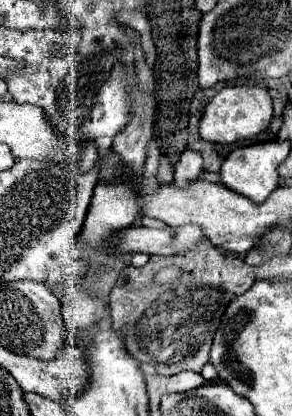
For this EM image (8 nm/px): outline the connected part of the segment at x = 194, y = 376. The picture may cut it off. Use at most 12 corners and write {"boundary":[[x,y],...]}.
{"boundary":[[182,371],[168,379],[166,391],[188,391],[204,385],[200,373]]}

